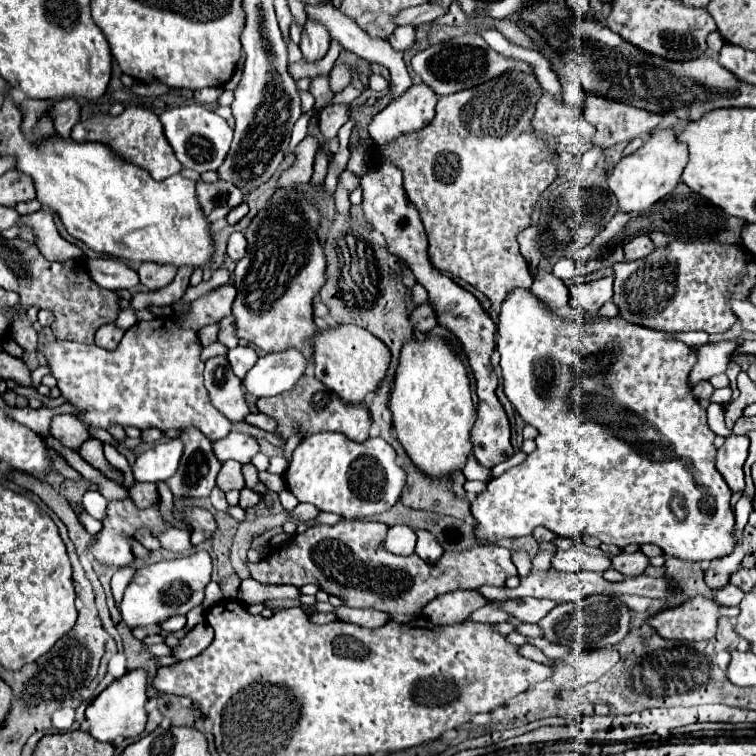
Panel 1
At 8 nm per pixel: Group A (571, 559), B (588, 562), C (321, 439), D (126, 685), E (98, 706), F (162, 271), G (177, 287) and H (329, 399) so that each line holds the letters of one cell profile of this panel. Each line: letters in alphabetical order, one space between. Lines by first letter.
A B
C
D E
F
G
H

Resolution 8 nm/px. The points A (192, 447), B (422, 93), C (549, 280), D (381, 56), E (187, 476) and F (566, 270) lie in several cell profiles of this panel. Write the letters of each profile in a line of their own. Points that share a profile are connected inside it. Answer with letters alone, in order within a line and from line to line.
A E
B
C
D
F

